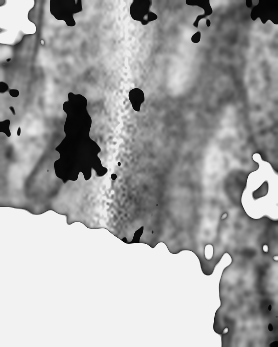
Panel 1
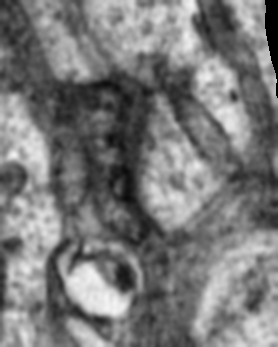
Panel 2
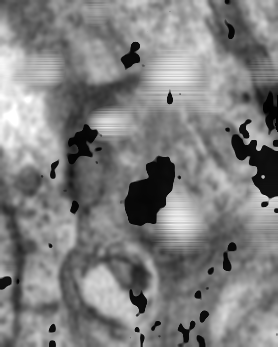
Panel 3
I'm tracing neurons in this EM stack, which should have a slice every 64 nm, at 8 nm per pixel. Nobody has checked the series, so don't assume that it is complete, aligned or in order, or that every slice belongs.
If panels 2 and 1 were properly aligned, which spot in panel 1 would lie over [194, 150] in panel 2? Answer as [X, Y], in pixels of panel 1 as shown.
[56, 203]

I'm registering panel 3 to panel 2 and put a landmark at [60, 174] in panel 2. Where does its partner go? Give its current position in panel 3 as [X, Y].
[74, 176]

